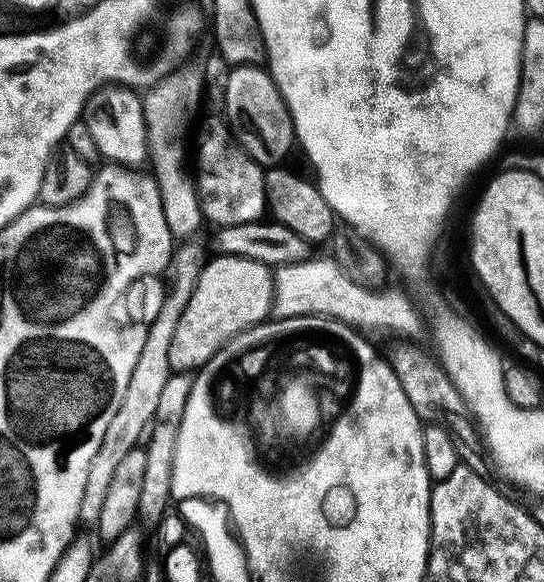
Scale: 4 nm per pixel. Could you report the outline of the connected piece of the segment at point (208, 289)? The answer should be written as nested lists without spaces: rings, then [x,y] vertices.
[[[220,253],[217,256],[217,259],[209,258],[205,262],[174,329],[169,349],[169,365],[173,372],[195,372],[234,336],[269,318],[273,272],[268,264],[237,255]]]

